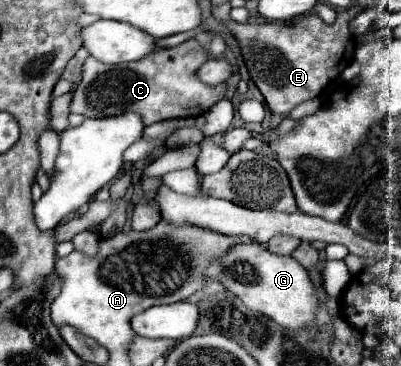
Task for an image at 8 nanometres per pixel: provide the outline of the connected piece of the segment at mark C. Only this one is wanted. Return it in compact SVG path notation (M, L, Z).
M187 40L177 48L155 52L147 60L131 64L103 64L89 56L83 64L83 78L73 92L71 112L87 118L111 116L117 112L139 112L143 122L155 124L175 118L197 118L227 96L227 84L209 86L197 78L197 70L207 62L207 52L197 40Z

